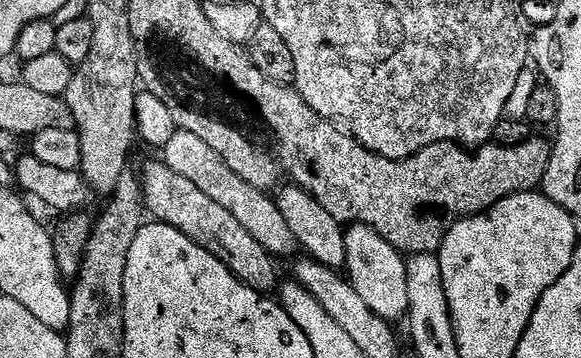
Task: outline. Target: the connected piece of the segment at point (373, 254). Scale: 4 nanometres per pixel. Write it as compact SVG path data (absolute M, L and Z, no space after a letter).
M353 224L345 231L346 238L346 279L358 290L366 306L378 314L378 318L389 322L403 321L410 306L410 286L406 286L408 261L405 253L398 251L382 234L365 224Z

